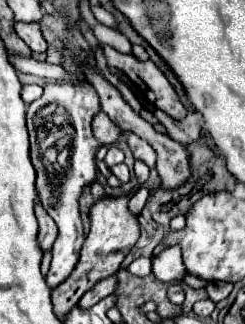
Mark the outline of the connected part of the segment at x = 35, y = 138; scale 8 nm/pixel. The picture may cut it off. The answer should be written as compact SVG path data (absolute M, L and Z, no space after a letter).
M61 81L61 83L49 83L45 85L45 93L33 101L27 107L27 129L29 129L29 137L31 137L31 161L35 165L37 171L37 193L39 193L39 201L43 203L45 211L55 219L57 227L59 227L59 235L53 243L53 259L51 259L51 269L47 273L47 285L51 289L55 289L57 285L61 285L71 271L75 269L77 261L79 261L79 251L83 247L83 223L79 219L79 205L77 199L83 191L85 185L95 181L95 151L101 145L93 133L91 133L91 117L99 111L99 97L93 89L91 83L83 83L83 81Z

